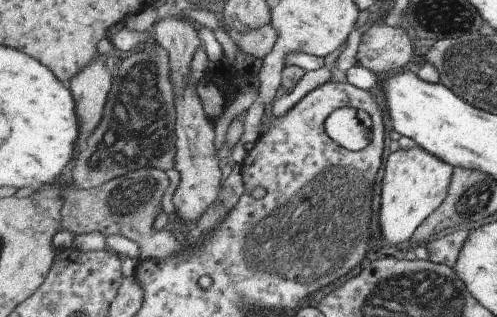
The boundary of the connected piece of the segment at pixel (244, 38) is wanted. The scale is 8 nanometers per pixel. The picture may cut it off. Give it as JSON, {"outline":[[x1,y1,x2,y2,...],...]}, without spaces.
{"outline":[[269,23,247,34,231,33,230,38,245,55,248,54,252,59,266,59,274,51,276,42,279,40,279,30,275,30,272,23]]}

